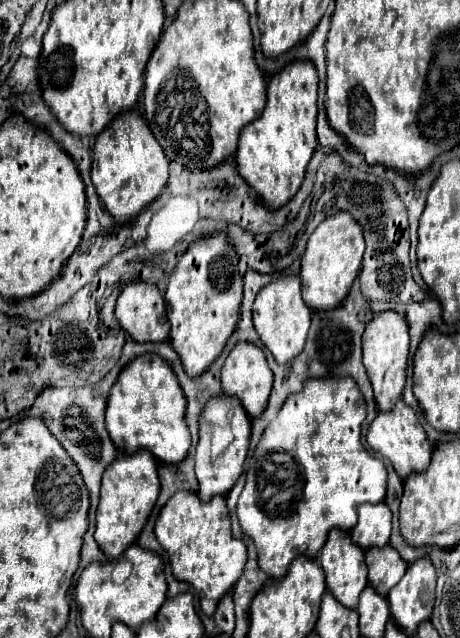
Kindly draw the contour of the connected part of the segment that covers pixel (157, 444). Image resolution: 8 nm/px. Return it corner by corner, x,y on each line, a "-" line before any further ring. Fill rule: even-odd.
142,354
132,360
120,374
108,396
106,430
118,450
124,454
136,448
148,448
158,460
176,464
186,458
190,432
184,420
186,400
178,380
166,360
158,354

